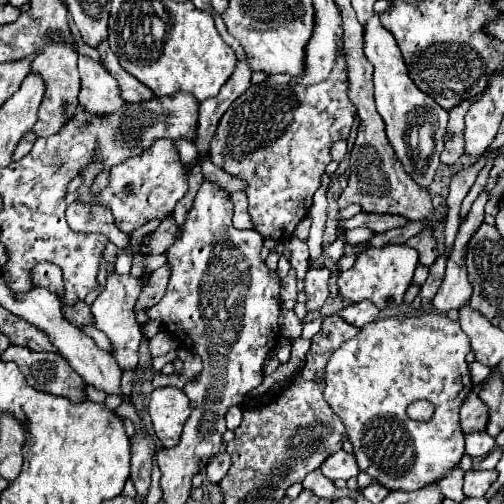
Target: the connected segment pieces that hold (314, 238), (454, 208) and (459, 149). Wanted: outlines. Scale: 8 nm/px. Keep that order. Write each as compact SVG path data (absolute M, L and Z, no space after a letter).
M322 175L322 187L316 191L314 195L314 205L310 209L310 219L312 219L312 227L310 227L310 257L318 257L322 253L322 233L324 233L324 223L326 223L326 189L328 189L330 177Z
M486 155L478 159L478 163L474 163L472 167L468 169L462 169L460 173L456 173L452 177L452 183L450 183L450 193L448 193L448 217L446 217L446 251L452 249L454 245L454 237L456 237L456 231L460 227L460 209L462 209L462 199L466 197L466 193L470 191L470 187L474 185L474 179L478 175L478 171L484 167L486 163Z
M444 135L444 151L440 155L440 161L446 165L454 165L464 155L464 137L458 135Z

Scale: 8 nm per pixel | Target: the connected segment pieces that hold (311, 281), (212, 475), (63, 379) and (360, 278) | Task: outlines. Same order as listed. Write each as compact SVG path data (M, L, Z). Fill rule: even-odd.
M310 269L306 273L304 285L306 285L306 295L308 295L308 301L306 301L308 311L320 309L324 305L324 301L328 299L328 295L330 295L328 279L330 279L328 269Z
M218 453L206 467L206 473L208 473L208 481L210 483L220 483L226 473L230 469L230 455L228 453Z
M10 345L2 353L2 361L16 363L28 385L38 391L60 395L70 401L82 401L86 397L86 383L82 381L82 377L76 375L70 365L56 353L34 353L26 347Z
M386 245L380 249L366 249L358 255L352 269L340 273L340 277L338 277L340 295L342 295L342 299L354 301L354 303L368 299L378 309L384 309L388 303L400 305L406 289L412 283L416 265L418 265L418 253L416 253L416 249L412 249L408 245Z

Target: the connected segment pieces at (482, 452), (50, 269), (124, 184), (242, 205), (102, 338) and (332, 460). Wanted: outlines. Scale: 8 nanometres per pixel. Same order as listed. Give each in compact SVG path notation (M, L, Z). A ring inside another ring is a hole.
M486 431L466 435L466 453L470 457L486 457L496 447L496 439L490 437Z
M40 263L38 267L34 267L34 271L30 271L30 279L32 279L32 287L46 287L48 291L56 293L58 297L62 297L64 291L64 279L62 279L62 269L58 265L52 263Z
M158 139L150 151L138 157L126 159L120 165L114 165L110 169L108 187L98 193L92 193L92 183L100 171L102 171L102 163L90 163L82 171L84 185L78 189L78 195L80 195L78 199L98 199L106 207L110 207L110 211L116 217L116 225L128 235L134 229L146 225L148 221L164 219L188 191L188 179L182 171L180 155L170 139Z
M242 191L232 193L232 203L234 203L234 227L236 229L254 229L254 223L250 223L246 195Z
M84 327L82 331L84 331L84 333L88 333L88 335L92 337L92 341L94 341L100 349L112 351L112 343L110 343L110 339L108 339L100 329L96 329L96 327Z
M338 451L336 455L330 455L330 457L322 463L320 471L322 471L328 479L332 479L332 481L334 481L334 479L346 479L346 481L348 481L350 477L356 477L356 475L360 473L354 455L352 455L352 453L346 453L346 451Z

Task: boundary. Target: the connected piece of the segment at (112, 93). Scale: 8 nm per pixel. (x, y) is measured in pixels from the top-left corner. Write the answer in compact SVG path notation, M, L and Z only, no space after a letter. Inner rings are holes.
M80 55L78 71L82 79L82 91L78 99L86 111L92 111L96 115L108 115L124 105L118 95L116 79L104 69L100 61Z

